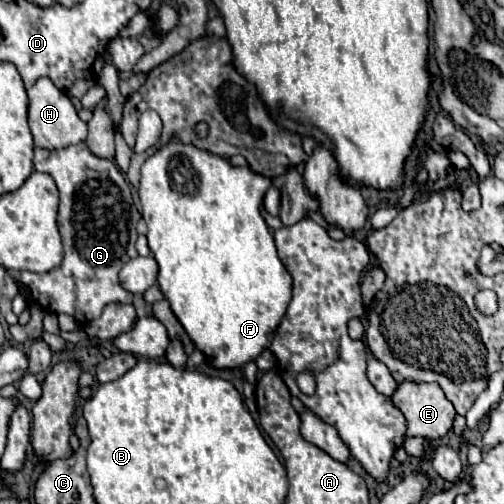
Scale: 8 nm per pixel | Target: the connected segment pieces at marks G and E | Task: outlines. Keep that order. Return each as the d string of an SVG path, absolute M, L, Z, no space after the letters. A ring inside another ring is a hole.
M79 142L61 150L35 148L33 166L37 172L47 172L59 188L61 202L57 224L65 256L61 266L47 274L21 272L21 282L45 310L69 314L79 324L101 316L103 308L111 302L131 302L133 294L121 286L117 274L125 262L137 256L135 224L141 214L133 204L129 184L117 164L95 156L85 142Z
M401 384L391 400L407 420L407 438L423 436L425 440L441 440L451 430L455 408L449 400L445 400L445 394L437 388L437 384Z

